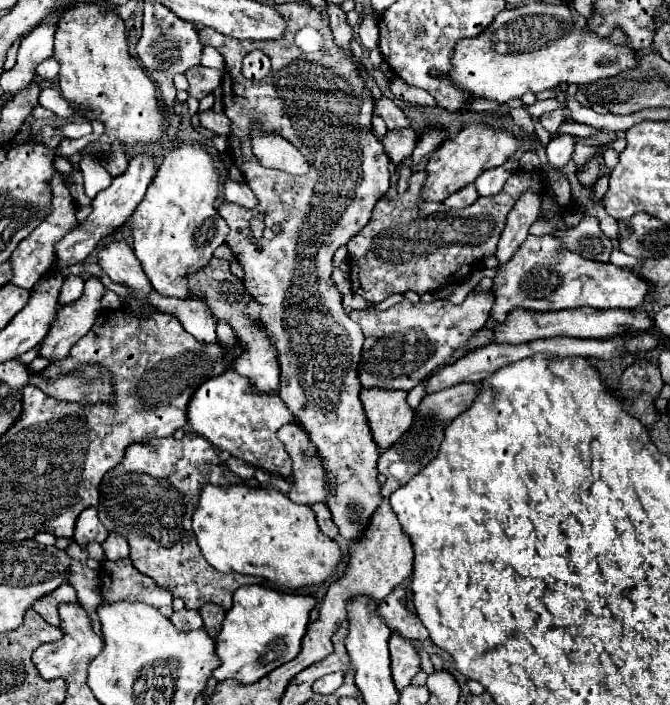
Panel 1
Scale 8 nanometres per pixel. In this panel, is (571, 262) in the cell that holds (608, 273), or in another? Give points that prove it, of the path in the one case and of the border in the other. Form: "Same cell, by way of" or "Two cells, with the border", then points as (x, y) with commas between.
Same cell, by way of (583, 263)

